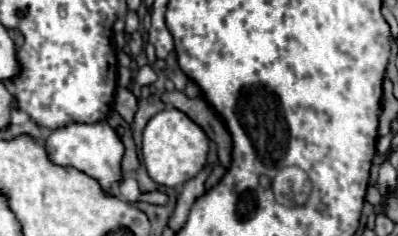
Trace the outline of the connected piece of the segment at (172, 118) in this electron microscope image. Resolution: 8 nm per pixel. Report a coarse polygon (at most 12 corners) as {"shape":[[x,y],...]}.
{"shape":[[164,109],[142,133],[158,185],[180,187],[206,165],[208,137]]}

